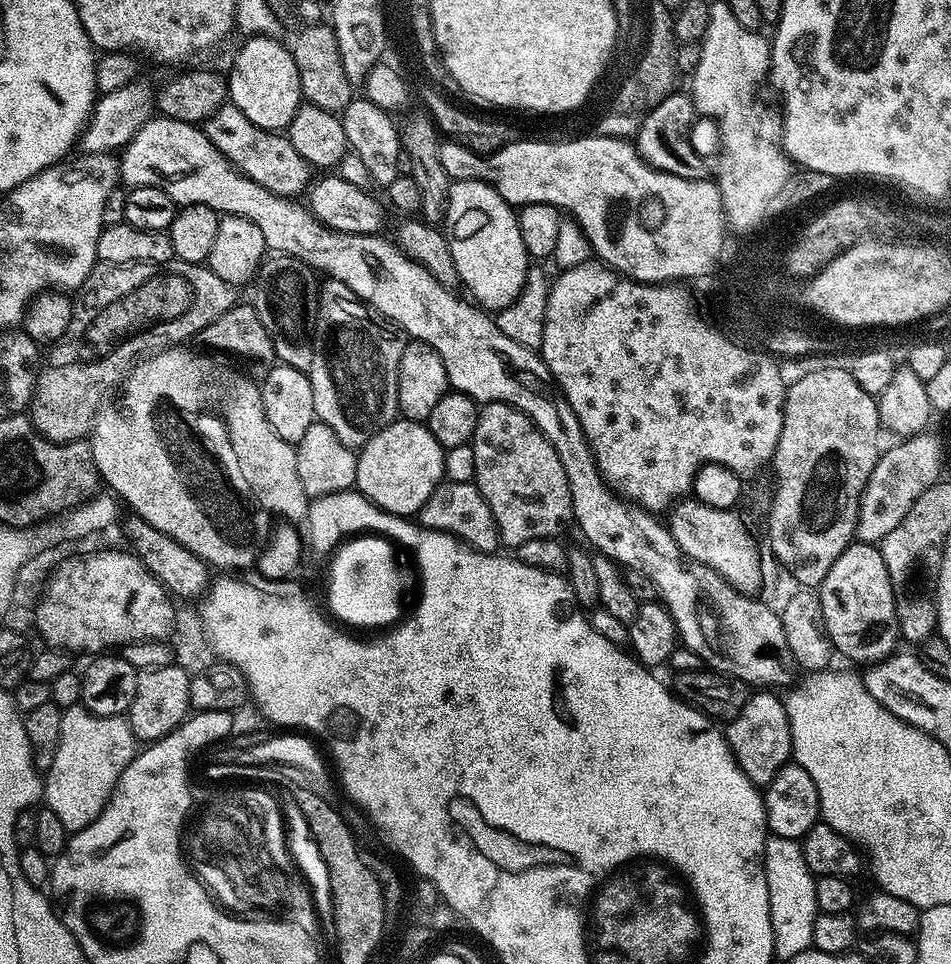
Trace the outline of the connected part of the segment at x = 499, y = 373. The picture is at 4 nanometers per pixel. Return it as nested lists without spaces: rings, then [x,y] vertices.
[[[157,115],[136,131],[132,141],[124,145],[122,155],[118,160],[118,176],[128,188],[154,186],[170,194],[170,198],[178,206],[201,204],[210,206],[215,212],[225,216],[237,216],[254,222],[269,253],[293,256],[295,260],[310,265],[317,273],[326,272],[324,274],[327,277],[343,280],[356,291],[361,300],[372,305],[377,312],[381,312],[385,321],[391,322],[413,341],[431,346],[438,358],[442,358],[442,366],[446,366],[448,383],[455,391],[466,394],[481,405],[509,404],[526,413],[538,431],[548,439],[550,446],[554,446],[566,470],[575,527],[580,527],[581,534],[589,540],[587,543],[599,555],[615,560],[617,565],[625,569],[641,571],[652,580],[659,603],[663,604],[674,618],[679,643],[683,647],[685,644],[694,655],[701,656],[708,663],[705,665],[709,669],[738,678],[743,684],[771,686],[776,690],[789,687],[787,684],[795,678],[796,672],[798,673],[798,665],[788,648],[786,633],[782,631],[779,611],[775,607],[772,609],[770,605],[763,604],[756,596],[740,592],[733,584],[727,584],[713,568],[687,556],[678,546],[678,542],[674,542],[667,527],[661,521],[660,524],[656,521],[659,519],[653,513],[625,498],[605,479],[570,402],[564,397],[560,385],[544,364],[544,357],[526,346],[518,346],[518,342],[510,342],[510,338],[506,338],[506,334],[498,330],[495,319],[483,307],[459,300],[453,289],[438,282],[427,269],[412,261],[400,245],[391,239],[383,240],[383,235],[380,234],[363,236],[335,232],[333,228],[328,228],[317,220],[315,214],[309,212],[299,199],[279,196],[266,190],[266,186],[258,186],[258,182],[246,178],[215,148],[205,135],[203,127],[178,122],[169,116]]]

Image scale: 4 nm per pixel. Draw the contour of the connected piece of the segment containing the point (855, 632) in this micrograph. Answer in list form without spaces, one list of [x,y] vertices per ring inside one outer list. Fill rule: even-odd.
[[[849,544],[838,562],[830,566],[830,574],[818,589],[822,602],[822,614],[833,649],[852,660],[875,662],[884,660],[897,651],[896,640],[901,639],[894,590],[890,586],[890,574],[879,547],[874,544]]]

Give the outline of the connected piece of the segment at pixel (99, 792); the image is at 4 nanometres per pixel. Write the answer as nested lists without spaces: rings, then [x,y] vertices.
[[[81,703],[63,709],[62,734],[52,764],[46,769],[43,803],[50,810],[54,810],[54,814],[58,814],[62,826],[66,826],[70,834],[81,832],[86,826],[90,826],[90,822],[94,822],[94,818],[98,818],[98,814],[102,814],[117,782],[120,781],[120,775],[126,770],[126,766],[137,751],[137,738],[124,716],[99,716]]]

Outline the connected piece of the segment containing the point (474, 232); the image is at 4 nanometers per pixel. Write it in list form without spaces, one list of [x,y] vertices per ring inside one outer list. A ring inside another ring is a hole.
[[[458,180],[448,185],[446,235],[457,274],[485,309],[510,306],[528,277],[530,257],[522,246],[516,221],[517,209],[508,204],[485,180]]]

